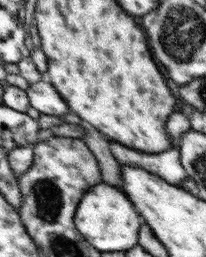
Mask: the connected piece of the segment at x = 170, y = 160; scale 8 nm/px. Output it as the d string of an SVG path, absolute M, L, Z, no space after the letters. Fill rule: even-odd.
M109 140L109 152L117 162L127 160L127 165L135 165L153 173L157 177L162 177L167 184L179 187L179 184L188 178L179 162L178 149L171 148L157 154L141 154L139 151L127 150L117 142Z

